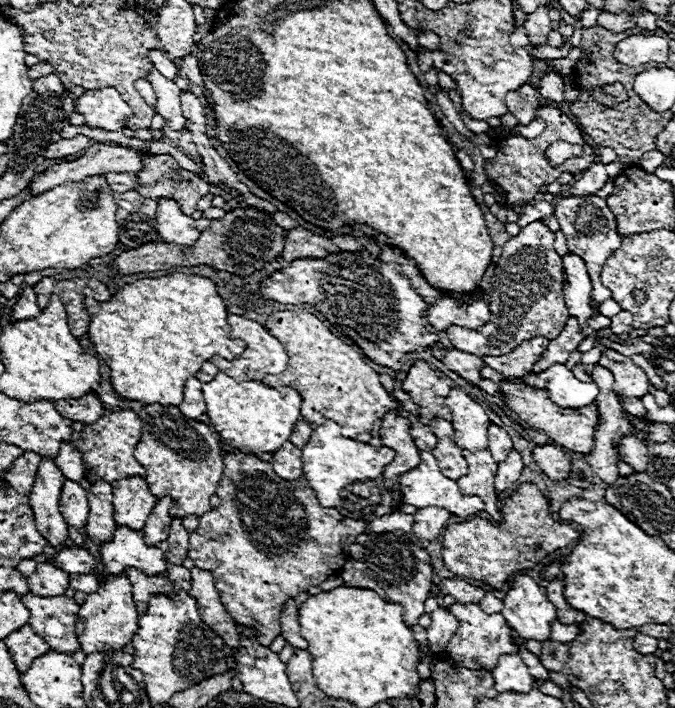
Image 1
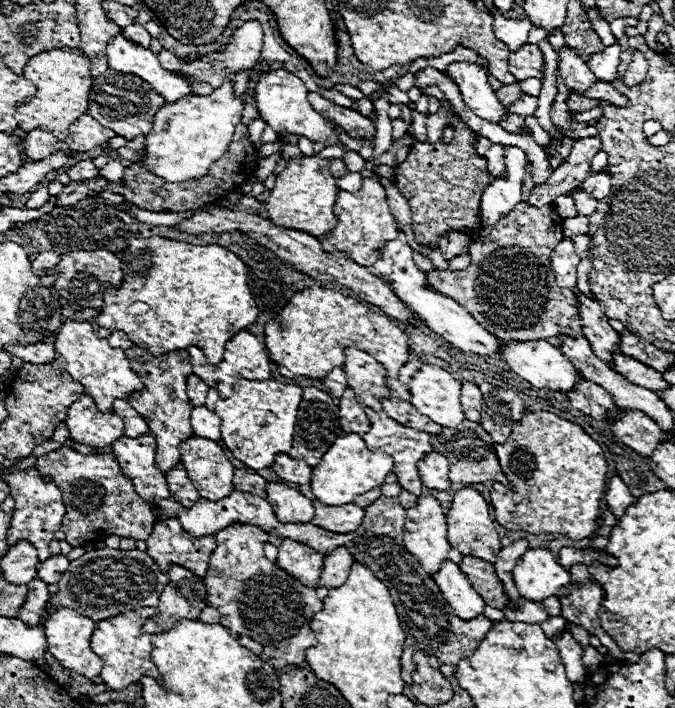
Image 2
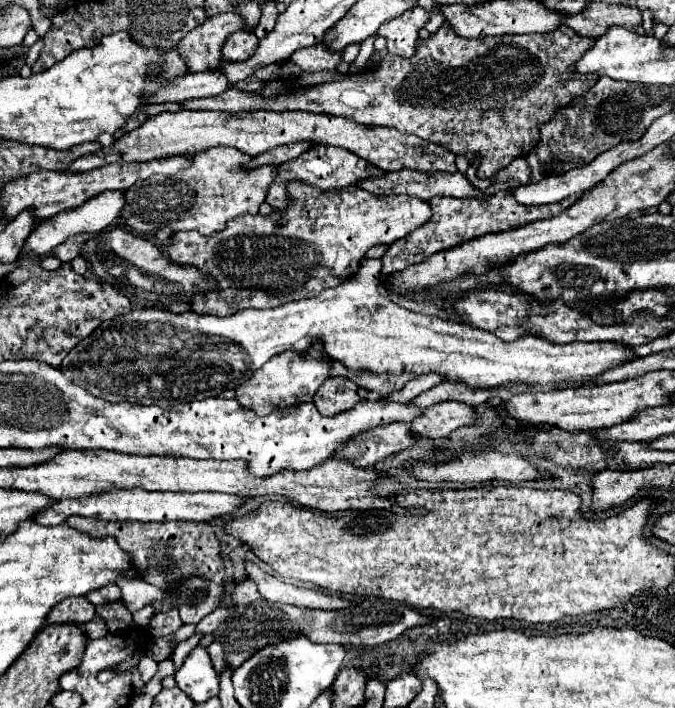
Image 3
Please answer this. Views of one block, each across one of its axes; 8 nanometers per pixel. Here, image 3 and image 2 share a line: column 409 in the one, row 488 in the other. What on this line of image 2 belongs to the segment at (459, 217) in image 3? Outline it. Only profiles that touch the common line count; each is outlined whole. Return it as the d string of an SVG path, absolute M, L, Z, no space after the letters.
M236 468L234 472L234 488L240 492L250 492L260 498L266 498L266 484L268 482L258 474L250 474L242 468Z

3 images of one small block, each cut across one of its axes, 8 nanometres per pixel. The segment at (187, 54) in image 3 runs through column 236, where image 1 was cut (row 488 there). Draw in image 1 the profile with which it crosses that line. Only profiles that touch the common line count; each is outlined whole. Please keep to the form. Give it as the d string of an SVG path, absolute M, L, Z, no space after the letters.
M24 452L20 458L14 460L14 466L8 468L8 472L4 474L4 480L12 488L16 488L16 492L30 494L40 460L42 456L36 456L36 452Z

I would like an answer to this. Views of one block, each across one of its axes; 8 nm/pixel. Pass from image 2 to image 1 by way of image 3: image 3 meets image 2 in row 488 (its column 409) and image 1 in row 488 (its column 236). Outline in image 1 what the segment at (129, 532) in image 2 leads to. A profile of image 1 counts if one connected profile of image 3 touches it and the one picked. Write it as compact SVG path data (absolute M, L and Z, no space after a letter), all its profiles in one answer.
M96 482L88 488L88 524L86 534L94 542L108 542L116 530L112 516L112 486L108 482Z

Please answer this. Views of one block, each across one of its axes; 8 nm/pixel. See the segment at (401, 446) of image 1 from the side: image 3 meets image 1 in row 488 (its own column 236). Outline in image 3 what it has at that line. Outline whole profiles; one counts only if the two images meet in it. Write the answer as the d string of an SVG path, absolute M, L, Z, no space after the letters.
M314 340L314 344L306 352L282 352L258 368L248 382L236 388L236 400L248 410L258 412L258 416L266 416L274 410L282 410L288 406L296 406L302 402L312 402L320 384L332 372L332 358L324 352L322 340Z

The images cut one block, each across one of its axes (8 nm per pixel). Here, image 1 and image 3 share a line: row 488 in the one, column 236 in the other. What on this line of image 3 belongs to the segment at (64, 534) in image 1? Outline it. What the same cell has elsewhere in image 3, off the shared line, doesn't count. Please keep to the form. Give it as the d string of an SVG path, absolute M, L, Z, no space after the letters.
M240 30L228 36L228 40L222 46L222 58L230 62L240 62L250 58L256 52L258 38L252 30Z

